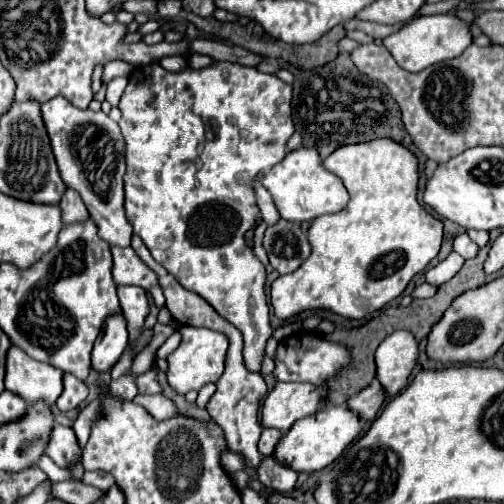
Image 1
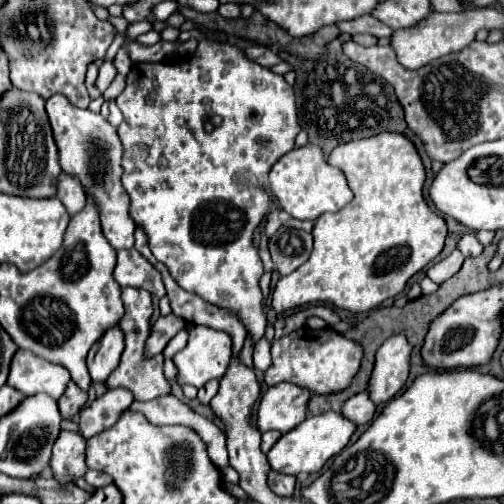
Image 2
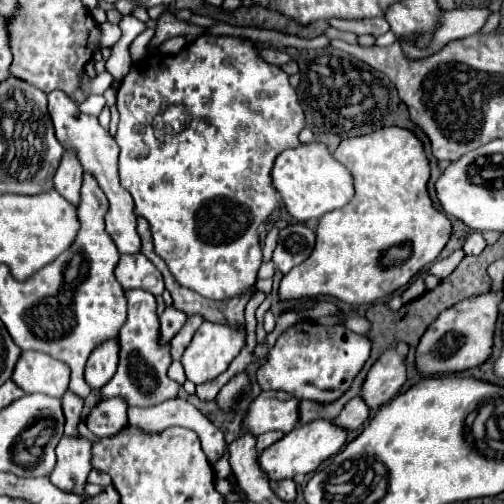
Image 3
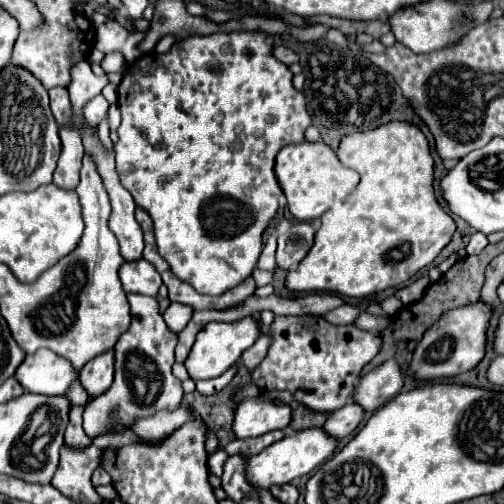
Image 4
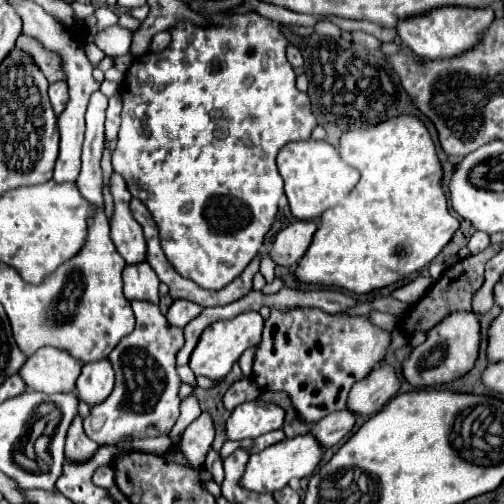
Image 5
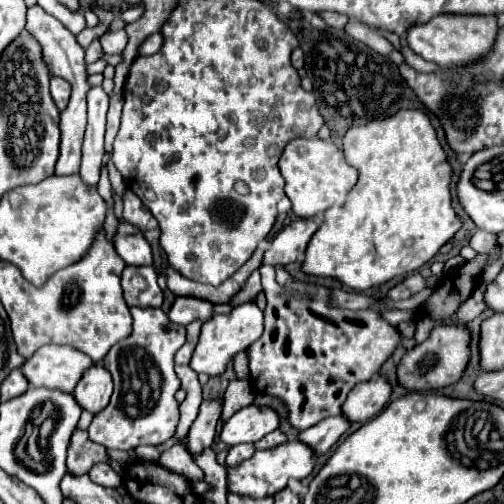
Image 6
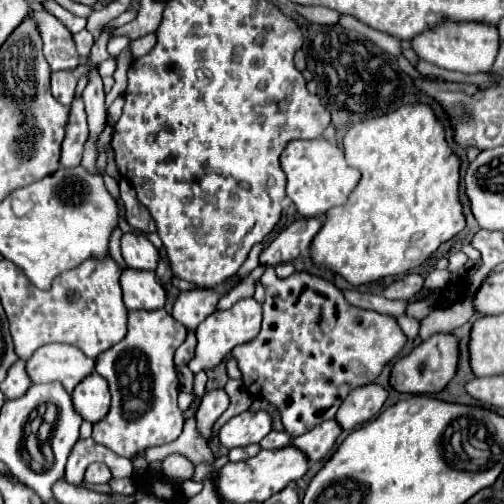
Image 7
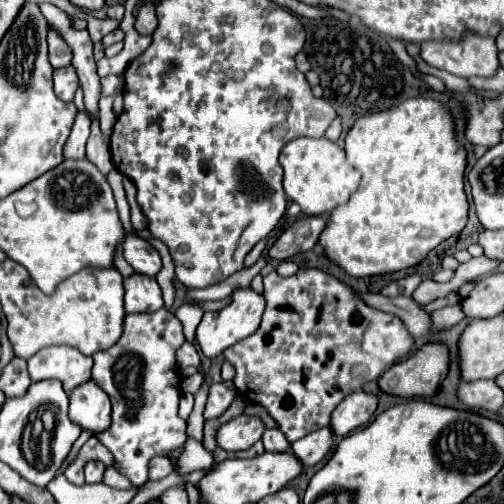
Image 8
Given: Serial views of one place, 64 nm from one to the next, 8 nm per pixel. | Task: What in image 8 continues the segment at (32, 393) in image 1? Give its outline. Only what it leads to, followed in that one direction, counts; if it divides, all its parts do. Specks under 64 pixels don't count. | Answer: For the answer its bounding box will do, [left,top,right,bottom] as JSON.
[28,346,94,394]

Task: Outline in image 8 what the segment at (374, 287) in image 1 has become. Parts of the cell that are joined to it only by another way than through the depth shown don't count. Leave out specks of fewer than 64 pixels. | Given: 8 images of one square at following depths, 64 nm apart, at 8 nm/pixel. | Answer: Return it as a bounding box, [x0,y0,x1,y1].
[318,98,468,278]

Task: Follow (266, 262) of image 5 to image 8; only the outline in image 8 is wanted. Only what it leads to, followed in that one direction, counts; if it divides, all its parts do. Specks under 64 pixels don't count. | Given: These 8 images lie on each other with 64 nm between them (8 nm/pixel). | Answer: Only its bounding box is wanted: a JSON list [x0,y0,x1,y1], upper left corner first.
[224,270,412,442]

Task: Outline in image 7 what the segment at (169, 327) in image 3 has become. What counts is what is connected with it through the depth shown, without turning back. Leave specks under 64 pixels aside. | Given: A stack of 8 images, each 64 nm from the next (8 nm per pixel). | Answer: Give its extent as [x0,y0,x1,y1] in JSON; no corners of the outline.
[172,278,232,331]

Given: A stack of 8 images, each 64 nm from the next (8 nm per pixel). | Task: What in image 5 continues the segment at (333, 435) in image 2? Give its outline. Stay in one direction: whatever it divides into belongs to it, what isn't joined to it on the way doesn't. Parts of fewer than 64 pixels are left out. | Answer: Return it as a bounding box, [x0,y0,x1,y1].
[240,434,324,492]

